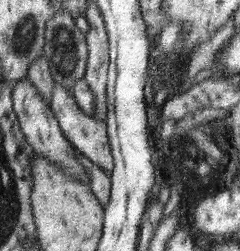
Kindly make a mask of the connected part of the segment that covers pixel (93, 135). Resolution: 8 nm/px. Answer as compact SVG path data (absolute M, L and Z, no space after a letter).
M55 82L53 86L53 97L51 97L50 111L54 114L62 129L66 139L79 150L84 156L87 156L93 165L97 165L107 177L111 177L115 164L108 140L107 126L101 121L95 121L91 116L85 114L76 103L74 95L71 95L66 87Z

